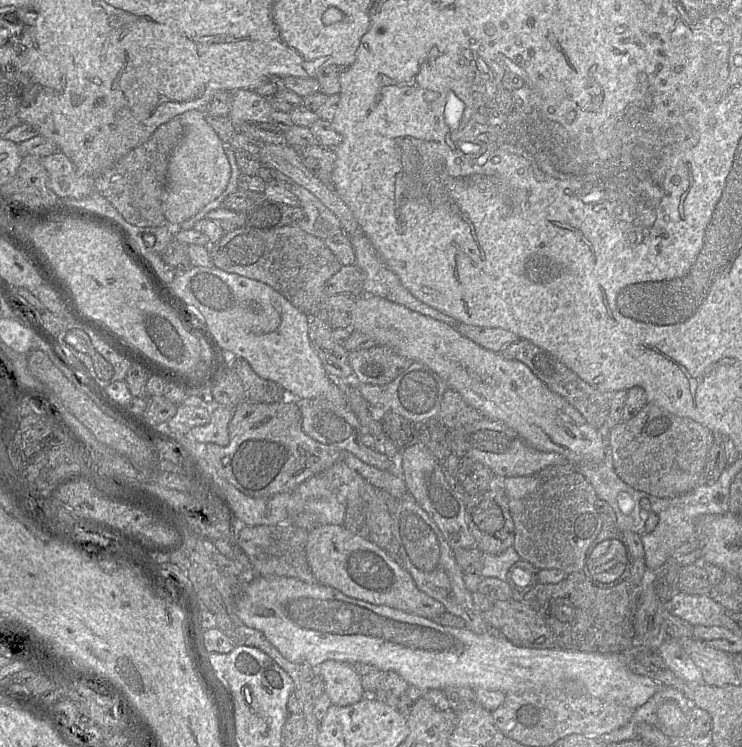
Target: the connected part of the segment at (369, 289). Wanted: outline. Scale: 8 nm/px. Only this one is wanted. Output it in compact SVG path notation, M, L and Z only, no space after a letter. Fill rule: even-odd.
M361 233L350 235L357 265L364 274L363 292L401 304L412 311L442 321L452 327L459 322L415 298L400 282L398 276L381 261L369 239Z

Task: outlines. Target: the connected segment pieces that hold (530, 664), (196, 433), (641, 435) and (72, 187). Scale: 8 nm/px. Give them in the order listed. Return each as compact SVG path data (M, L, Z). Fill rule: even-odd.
M254 575L250 578L246 578L246 584L243 593L237 603L237 616L245 626L262 632L269 642L275 648L277 648L280 654L290 662L308 664L313 668L327 660L334 660L349 664L368 664L383 671L394 671L398 673L410 686L417 687L423 692L428 690L443 690L447 687L468 687L471 689L483 688L491 691L500 691L505 694L522 694L525 692L540 692L550 682L559 682L562 680L571 679L582 682L593 697L596 697L607 703L615 703L619 706L626 706L633 710L637 710L649 699L651 699L658 691L660 691L662 687L664 687L664 685L648 676L633 673L625 663L623 656L618 653L593 653L558 648L534 649L519 647L496 632L487 632L485 634L478 635L473 633L468 628L454 628L450 626L439 625L433 620L409 614L385 605L374 605L363 600L347 597L339 590L322 585L320 583L307 584L291 577L263 577Z
M214 405L210 421L201 426L192 428L189 438L196 446L205 446L214 443L219 446L229 444L228 425L234 415L235 408Z
M647 403L628 421L621 421L610 430L609 445L613 465L619 477L636 490L659 498L675 498L694 490L702 484L706 458L716 436L708 428L686 417L674 415L663 408Z
M61 151L42 157L48 173L48 187L60 198L83 199L96 191L93 178L79 173Z

